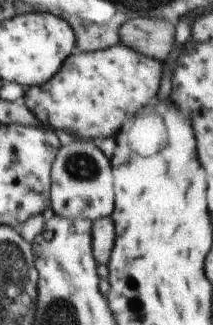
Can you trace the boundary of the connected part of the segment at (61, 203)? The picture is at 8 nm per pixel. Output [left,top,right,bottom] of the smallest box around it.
[51,140,115,222]

